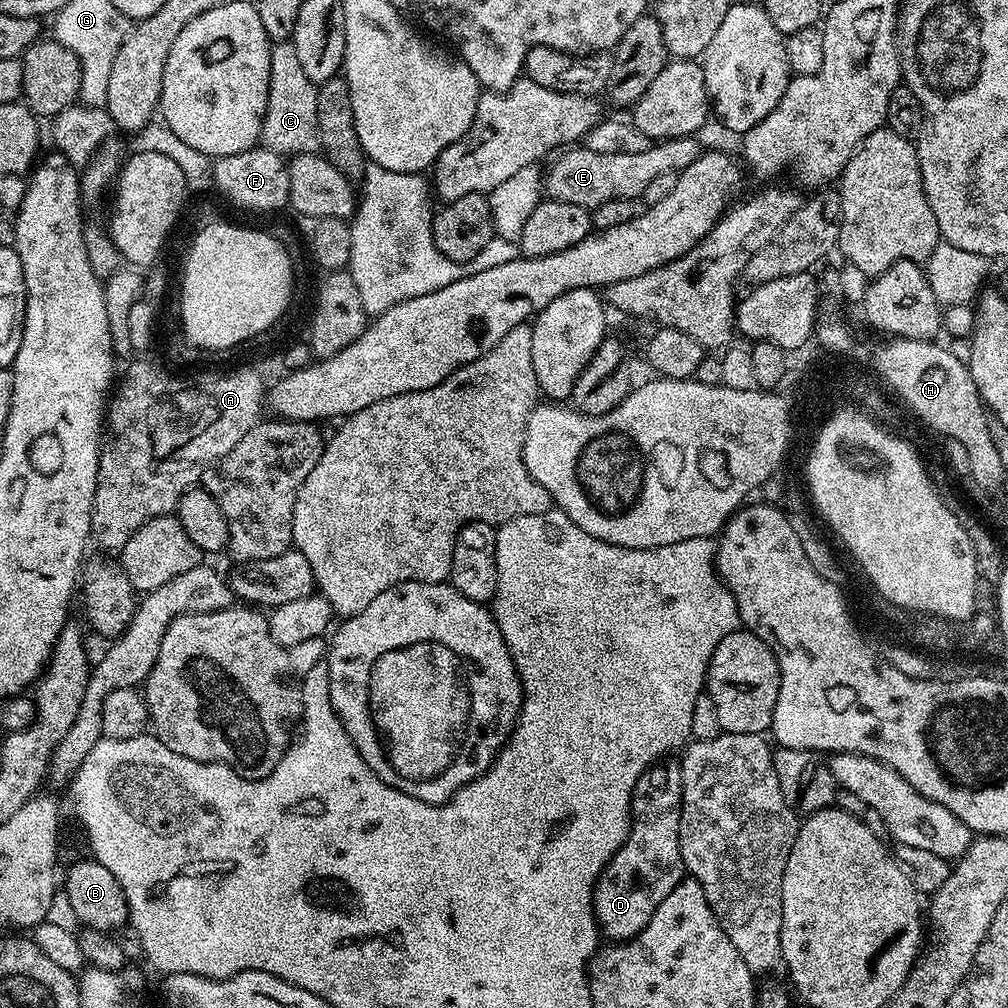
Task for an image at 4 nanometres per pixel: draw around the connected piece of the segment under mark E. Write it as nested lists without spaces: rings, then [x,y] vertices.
[[[695,135],[675,136],[672,140],[649,143],[646,150],[630,154],[602,154],[583,146],[569,147],[543,173],[543,195],[549,200],[570,202],[589,210],[612,200],[635,201],[643,197],[651,179],[667,172],[679,174],[700,157],[702,147],[696,139]]]

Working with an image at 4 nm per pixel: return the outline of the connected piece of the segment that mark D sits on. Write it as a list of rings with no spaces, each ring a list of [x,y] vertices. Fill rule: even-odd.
[[[653,766],[648,771],[640,775],[640,780],[636,783],[635,799],[639,806],[633,807],[630,813],[630,823],[628,826],[628,840],[624,843],[610,858],[610,862],[604,866],[600,872],[600,877],[596,880],[596,885],[592,888],[592,913],[596,916],[597,925],[605,937],[609,936],[609,941],[623,942],[632,940],[646,926],[646,922],[650,922],[650,918],[654,914],[654,910],[658,910],[658,902],[662,902],[662,898],[666,898],[666,894],[670,894],[670,890],[674,890],[674,886],[678,886],[678,882],[685,879],[686,869],[682,862],[682,850],[680,849],[680,810],[679,807],[672,808],[648,808],[652,804],[652,795],[659,790],[664,784],[664,772],[660,766]]]

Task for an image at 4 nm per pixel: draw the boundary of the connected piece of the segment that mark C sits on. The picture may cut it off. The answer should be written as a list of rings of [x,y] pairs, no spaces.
[[[273,43],[270,47],[270,86],[259,143],[283,158],[316,152],[320,147],[316,90],[317,85],[306,78],[298,50],[294,50],[292,43]]]

